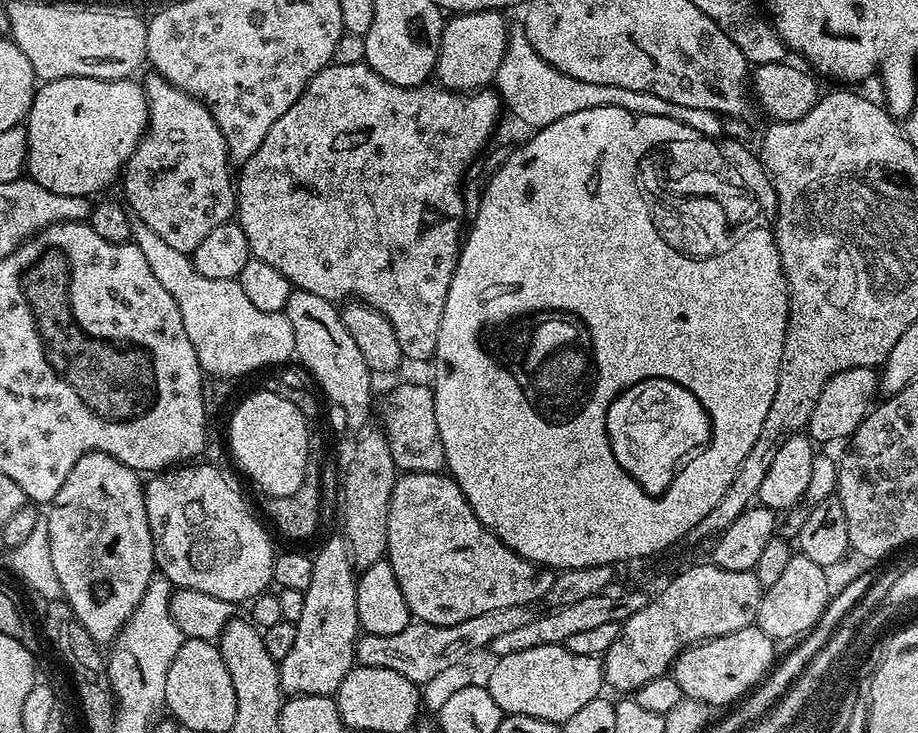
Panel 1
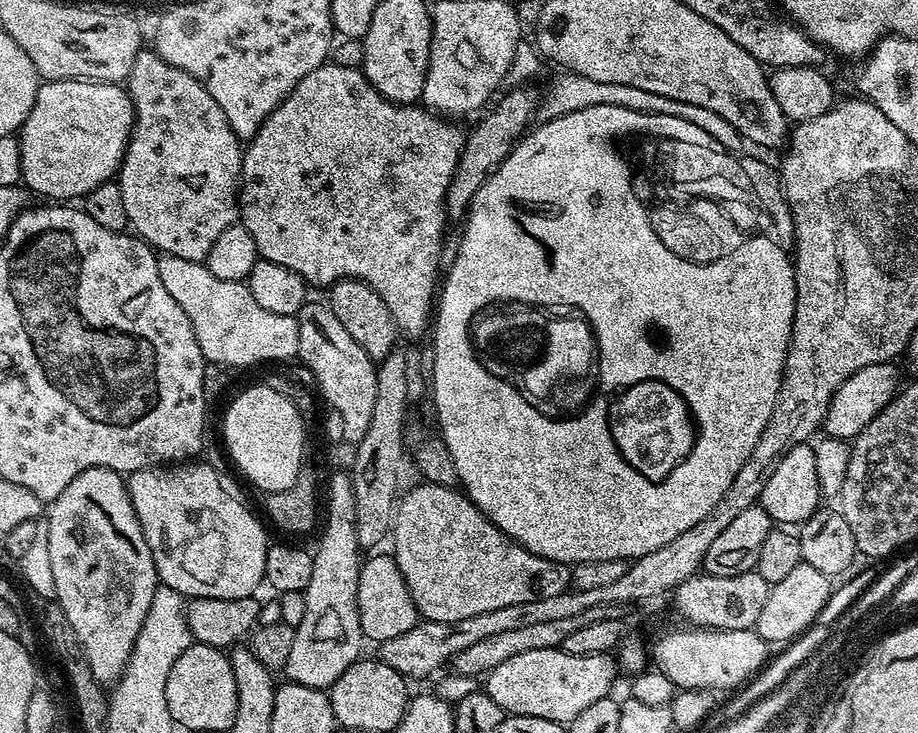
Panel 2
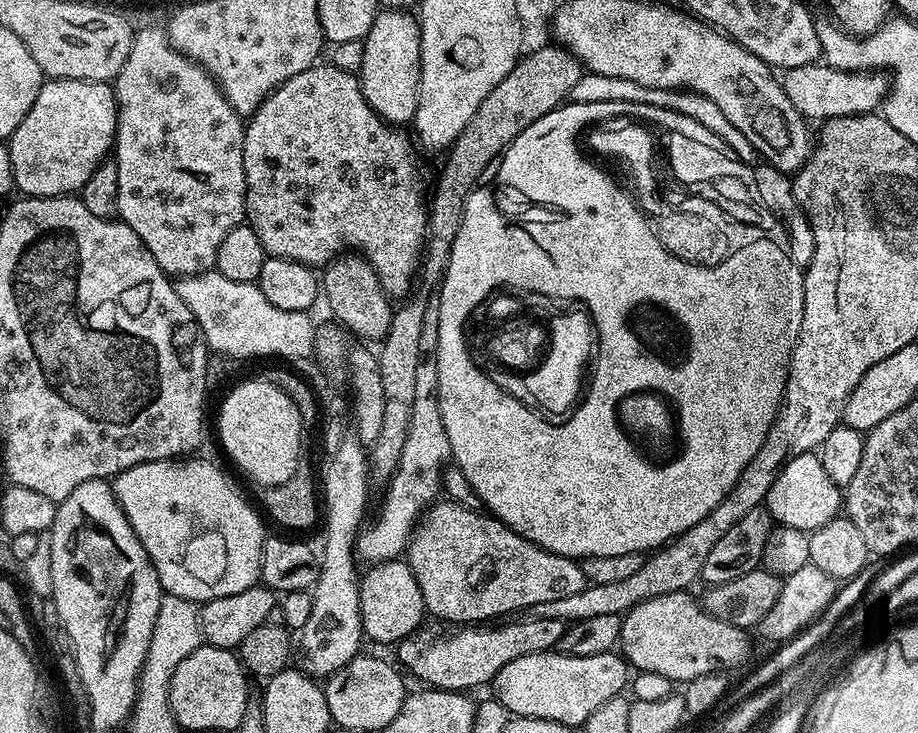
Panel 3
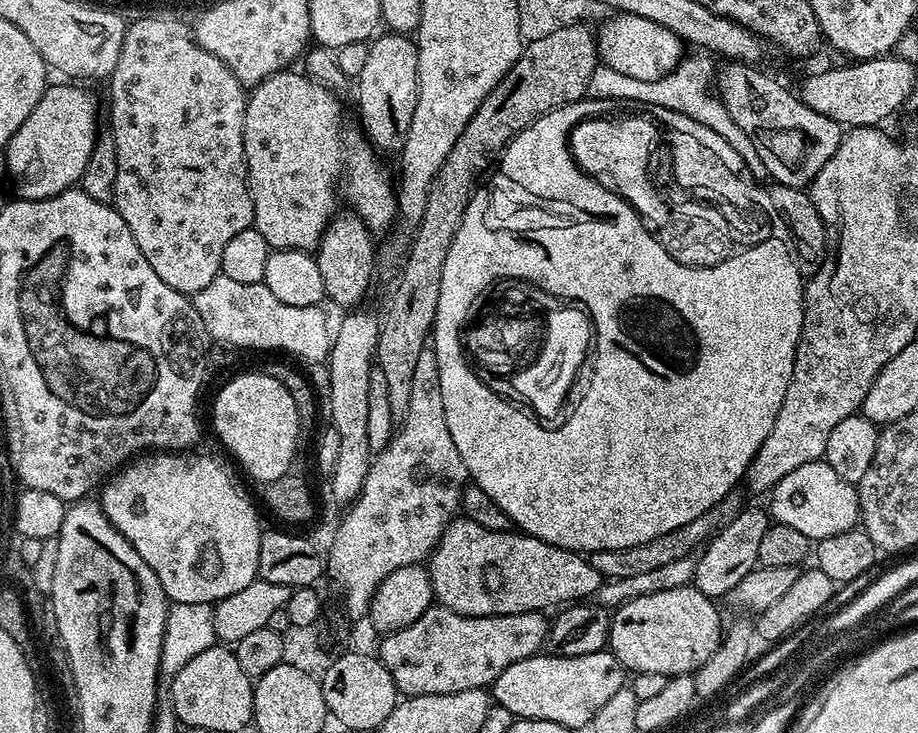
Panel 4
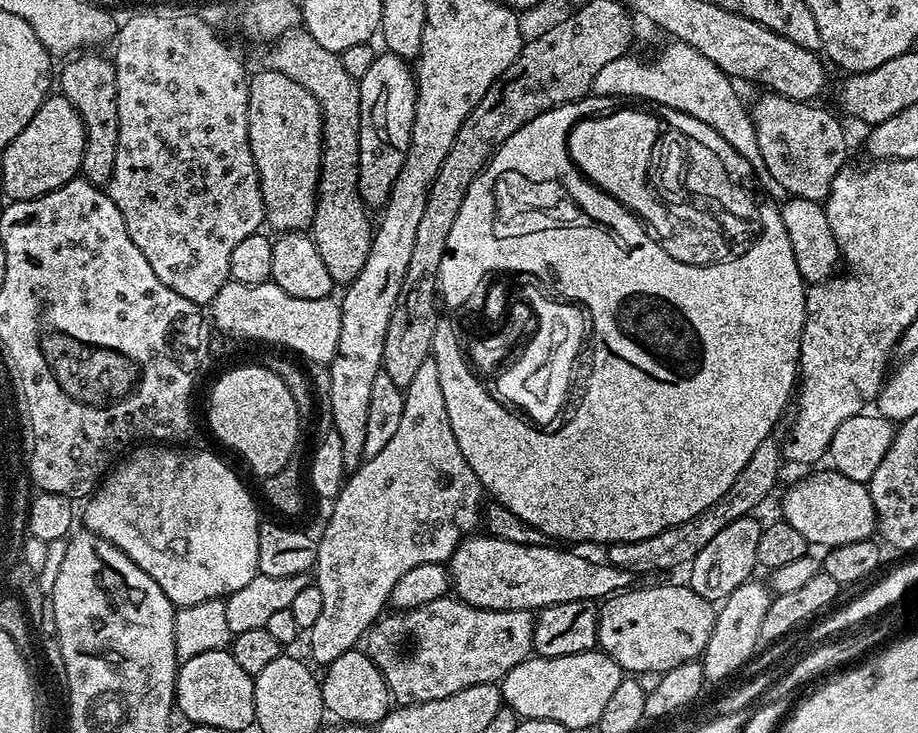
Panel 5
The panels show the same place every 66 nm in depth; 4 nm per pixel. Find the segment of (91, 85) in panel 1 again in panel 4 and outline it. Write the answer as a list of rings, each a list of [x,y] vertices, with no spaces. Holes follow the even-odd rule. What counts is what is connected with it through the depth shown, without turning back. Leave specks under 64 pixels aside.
[[[60,83],[64,84],[45,87],[38,106],[30,110],[30,118],[18,126],[6,145],[8,180],[16,187],[15,195],[25,200],[45,200],[77,187],[96,145],[95,98],[79,83]]]

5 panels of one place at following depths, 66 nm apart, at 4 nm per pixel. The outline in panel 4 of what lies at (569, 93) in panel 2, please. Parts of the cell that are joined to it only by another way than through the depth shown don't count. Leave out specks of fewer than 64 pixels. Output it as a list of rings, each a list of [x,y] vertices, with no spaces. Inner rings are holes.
[[[685,58],[680,61],[680,65],[673,72],[658,78],[657,81],[630,78],[627,74],[620,74],[618,70],[598,66],[588,83],[588,96],[591,99],[602,101],[627,102],[633,100],[652,110],[665,108],[666,110],[678,110],[678,114],[687,114],[690,118],[694,118],[694,122],[702,122],[702,126],[710,126],[710,130],[722,134],[722,138],[726,138],[726,142],[730,142],[730,146],[734,146],[734,150],[742,154],[742,162],[746,162],[746,166],[757,180],[764,182],[769,179],[766,162],[758,158],[758,150],[754,150],[754,142],[750,142],[746,130],[740,129],[738,122],[730,118],[730,110],[726,108],[719,91],[714,87],[714,68],[712,72],[711,66],[704,60]]]

